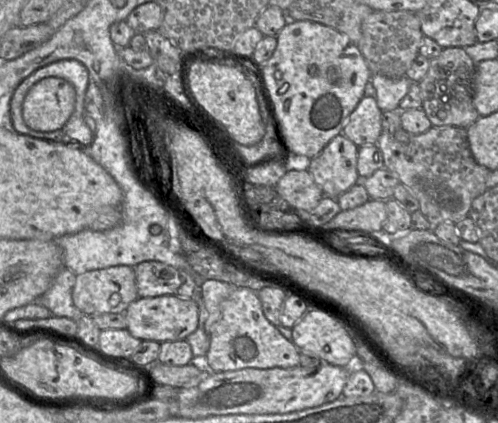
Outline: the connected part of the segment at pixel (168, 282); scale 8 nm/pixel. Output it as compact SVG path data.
M144 261L134 267L139 297L177 294L181 285L180 272L160 261Z

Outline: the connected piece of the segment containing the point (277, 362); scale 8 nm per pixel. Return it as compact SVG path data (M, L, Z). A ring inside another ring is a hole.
M237 287L221 303L220 319L212 326L210 347L203 365L211 372L244 368L288 369L300 365L300 351L265 317L257 292L248 287Z

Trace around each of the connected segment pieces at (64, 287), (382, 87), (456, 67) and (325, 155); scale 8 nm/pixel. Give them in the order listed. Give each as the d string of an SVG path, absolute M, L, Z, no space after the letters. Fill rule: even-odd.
M63 267L55 276L50 288L34 302L48 308L56 317L77 321L83 313L74 305L72 291L77 275Z
M372 74L371 82L377 91L377 105L382 111L398 110L400 101L406 96L412 83L407 76L389 78L378 74Z
M462 47L444 48L441 54L430 60L426 76L419 82L423 110L433 126L467 128L480 114L474 106L474 80L477 64Z
M340 133L311 159L308 171L325 196L337 199L361 181L357 171L358 148Z

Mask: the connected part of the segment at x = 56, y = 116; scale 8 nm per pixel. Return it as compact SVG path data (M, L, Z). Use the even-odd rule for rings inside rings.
M47 77L37 82L27 93L22 104L25 124L38 132L61 129L72 115L76 92L63 78Z

